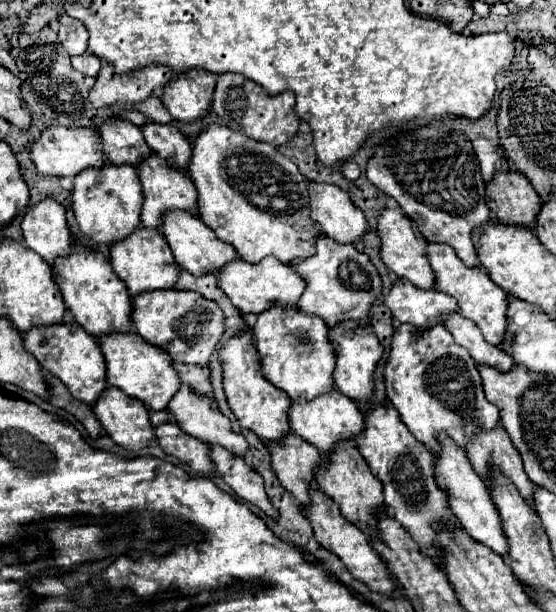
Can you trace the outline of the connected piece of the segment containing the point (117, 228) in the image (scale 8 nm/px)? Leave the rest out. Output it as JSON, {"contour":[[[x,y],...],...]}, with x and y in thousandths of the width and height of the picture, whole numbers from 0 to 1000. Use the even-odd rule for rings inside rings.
{"contour":[[[189,268],[182,281],[156,278],[135,288],[135,304],[128,314],[128,337],[146,379],[171,399],[207,399],[236,386],[246,369],[254,369],[254,333],[257,307],[243,275],[207,275]]]}

